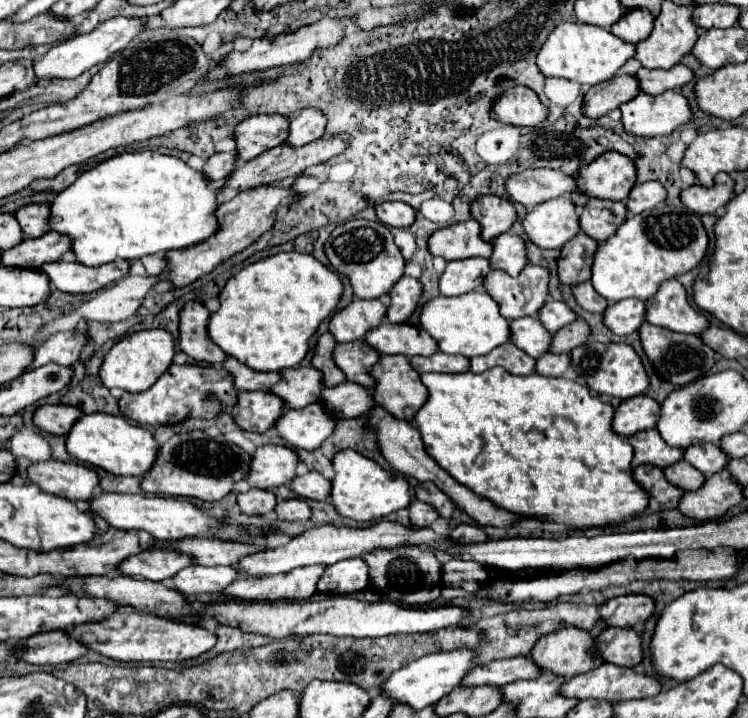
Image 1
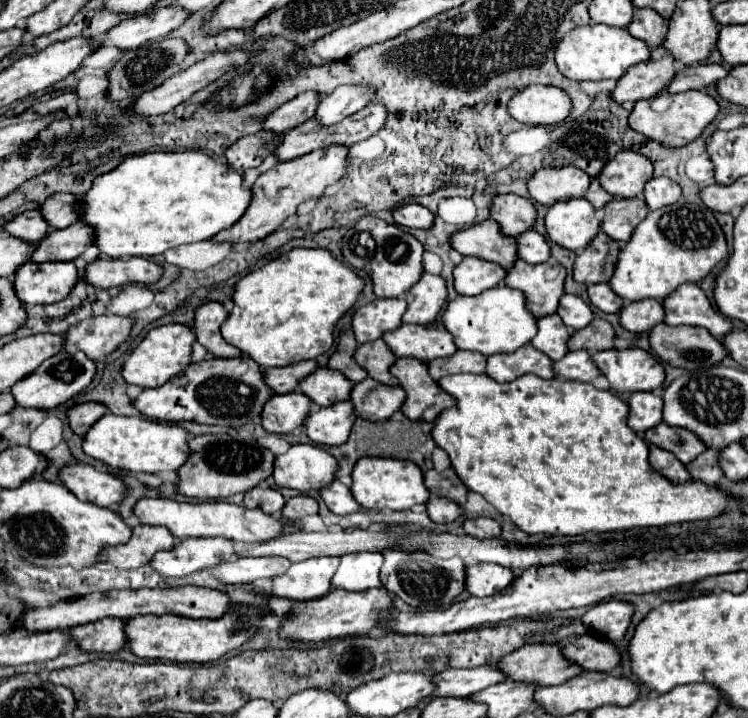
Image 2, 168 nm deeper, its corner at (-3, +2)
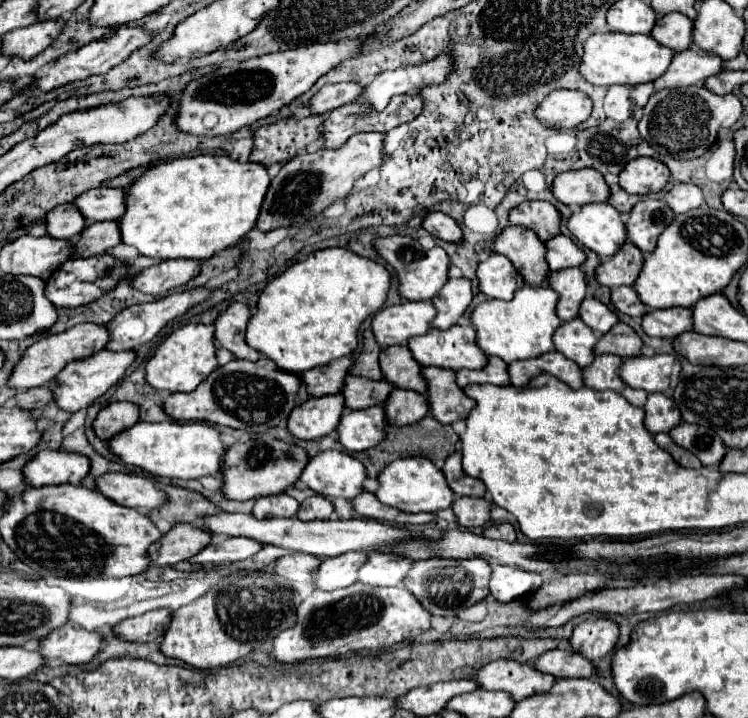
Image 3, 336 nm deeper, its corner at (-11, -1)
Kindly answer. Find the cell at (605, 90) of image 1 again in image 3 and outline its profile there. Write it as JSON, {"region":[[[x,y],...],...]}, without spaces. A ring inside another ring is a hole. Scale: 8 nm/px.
{"region":[[[683,50],[675,52],[667,72],[653,82],[655,90],[671,90],[671,88],[685,88],[693,84],[701,84],[705,78],[715,76],[723,70],[723,60],[707,54],[703,50]]]}

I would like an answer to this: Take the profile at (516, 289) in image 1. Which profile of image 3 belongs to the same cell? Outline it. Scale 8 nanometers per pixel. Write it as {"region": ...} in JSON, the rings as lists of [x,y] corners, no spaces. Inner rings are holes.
{"region":[[[581,268],[551,270],[547,274],[547,286],[559,294],[557,316],[561,320],[577,318],[579,302],[585,298],[585,274]]]}

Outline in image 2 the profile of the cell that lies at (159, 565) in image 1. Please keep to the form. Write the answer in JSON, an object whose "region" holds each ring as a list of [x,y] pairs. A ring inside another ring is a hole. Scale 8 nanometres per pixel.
{"region":[[[187,539],[179,541],[171,551],[159,551],[151,565],[165,579],[185,577],[189,573],[211,569],[219,563],[229,561],[235,555],[235,543],[231,539]]]}

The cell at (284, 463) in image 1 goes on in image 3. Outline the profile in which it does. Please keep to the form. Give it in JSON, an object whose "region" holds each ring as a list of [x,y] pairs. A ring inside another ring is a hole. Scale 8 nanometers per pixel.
{"region":[[[339,450],[319,452],[309,458],[303,468],[299,482],[303,482],[313,492],[325,498],[345,498],[351,500],[355,494],[363,492],[365,470],[363,464]]]}

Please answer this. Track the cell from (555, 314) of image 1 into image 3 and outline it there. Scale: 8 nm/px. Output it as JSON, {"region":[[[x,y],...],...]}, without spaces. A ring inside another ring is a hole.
{"region":[[[585,298],[581,302],[581,310],[579,310],[579,318],[583,322],[587,322],[587,326],[593,330],[593,332],[607,332],[611,330],[613,324],[619,322],[617,314],[613,310],[609,310],[603,302],[595,300],[595,298]]]}

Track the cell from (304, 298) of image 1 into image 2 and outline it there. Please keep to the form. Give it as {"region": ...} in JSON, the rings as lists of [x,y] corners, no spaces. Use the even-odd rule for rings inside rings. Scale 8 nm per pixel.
{"region":[[[293,249],[287,255],[267,263],[263,269],[255,269],[245,275],[233,295],[233,311],[221,327],[223,339],[241,351],[245,351],[261,367],[285,367],[305,359],[315,359],[331,349],[335,343],[337,321],[355,305],[365,281],[339,259],[333,257],[329,249]]]}

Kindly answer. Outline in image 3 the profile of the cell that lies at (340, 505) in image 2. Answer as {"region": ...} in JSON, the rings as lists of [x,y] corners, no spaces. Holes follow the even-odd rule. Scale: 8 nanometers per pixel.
{"region":[[[361,492],[359,496],[355,496],[351,500],[353,504],[353,510],[363,516],[363,518],[373,518],[373,520],[379,520],[379,522],[399,522],[399,524],[425,524],[425,522],[431,522],[435,516],[433,514],[405,514],[405,512],[399,512],[395,508],[387,508],[383,504],[379,504],[379,500],[369,494],[369,492]]]}

